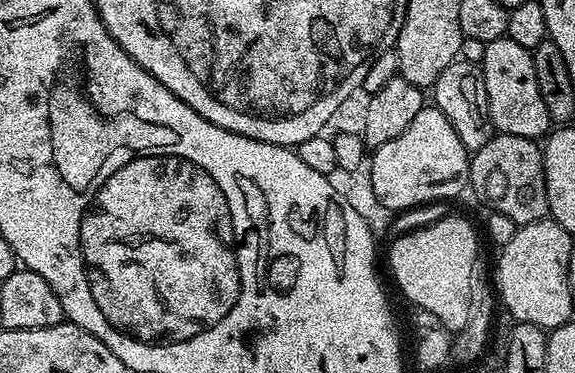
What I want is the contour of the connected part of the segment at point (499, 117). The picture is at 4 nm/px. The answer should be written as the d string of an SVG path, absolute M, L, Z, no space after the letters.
M508 36L491 40L485 43L479 65L487 84L487 100L494 131L534 140L544 139L550 133L551 119L547 104L543 104L543 96L539 96L539 80L535 80L535 64L531 51L523 48L523 44L515 44L515 40Z

